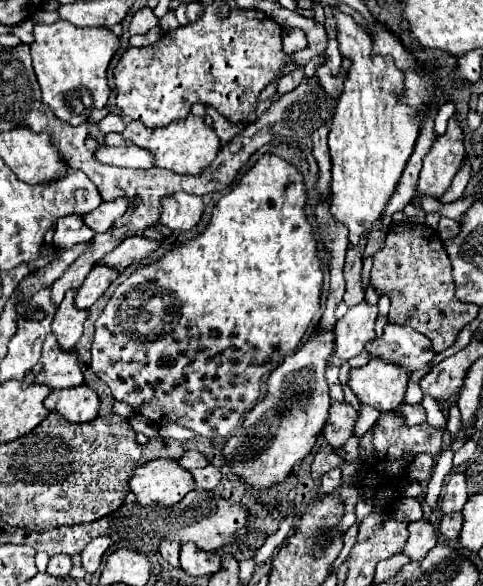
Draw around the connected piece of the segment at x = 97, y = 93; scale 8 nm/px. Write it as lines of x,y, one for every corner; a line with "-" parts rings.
57,20
49,26
35,26
35,42
31,44
33,68
37,82
43,92
43,102
53,110
53,114
79,126
89,118
95,108
103,108
111,94
107,84
107,66
119,48
119,38
107,28
79,28
65,20

